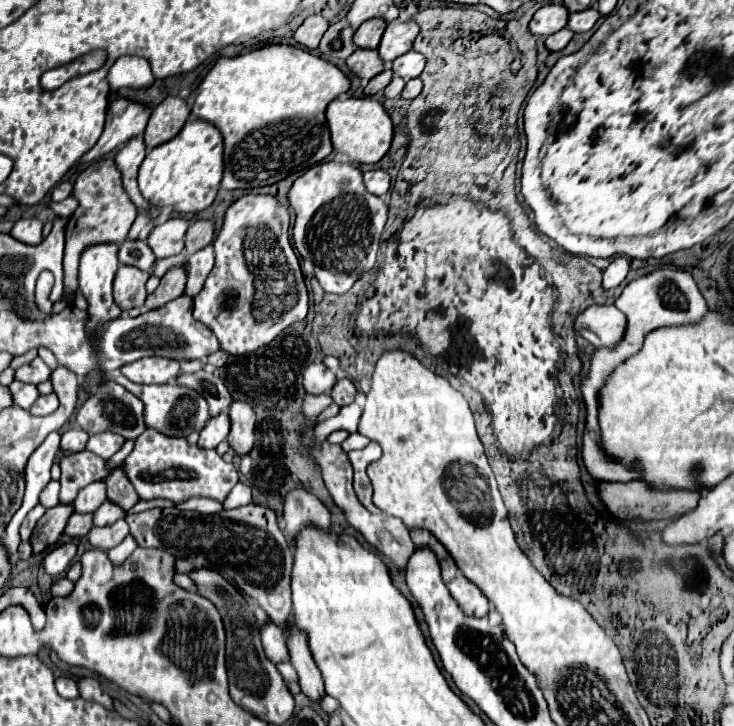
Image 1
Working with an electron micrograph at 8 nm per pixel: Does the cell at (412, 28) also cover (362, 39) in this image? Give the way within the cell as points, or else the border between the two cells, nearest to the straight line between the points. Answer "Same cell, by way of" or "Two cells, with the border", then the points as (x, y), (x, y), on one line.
Two cells, with the border (377, 49), (379, 47), (381, 38), (383, 37), (385, 30), (387, 29), (388, 23)

